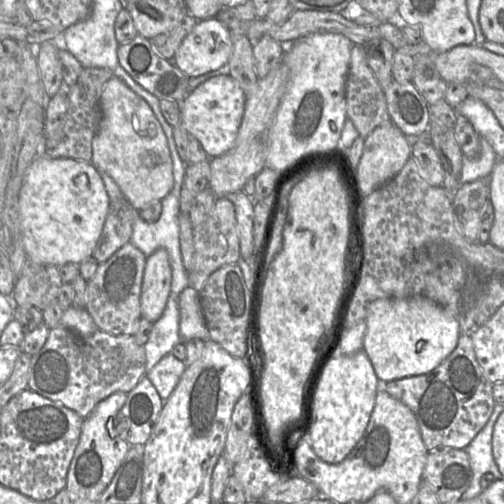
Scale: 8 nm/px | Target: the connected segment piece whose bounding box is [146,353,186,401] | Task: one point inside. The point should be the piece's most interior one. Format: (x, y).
(165, 375)

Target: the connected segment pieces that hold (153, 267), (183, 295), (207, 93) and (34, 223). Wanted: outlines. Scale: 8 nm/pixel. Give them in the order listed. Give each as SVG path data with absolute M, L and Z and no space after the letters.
M158 248L146 259L140 294L142 317L155 323L162 316L171 290L168 252Z
M188 286L179 295L179 335L181 341L199 338L210 340L205 317L200 302L199 291Z
M229 75L213 76L198 85L180 104L180 124L196 138L209 158L222 156L235 145L242 122L246 95Z
M38 155L28 167L19 194L22 240L27 258L47 265L79 265L91 256L109 211L109 195L91 162Z

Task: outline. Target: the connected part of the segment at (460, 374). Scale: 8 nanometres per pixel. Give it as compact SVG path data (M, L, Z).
M467 334L460 335L456 348L430 373L390 382L379 380L379 390L386 390L413 411L428 451L440 448L465 449L468 446L494 410L496 402L492 386L482 373L473 340Z

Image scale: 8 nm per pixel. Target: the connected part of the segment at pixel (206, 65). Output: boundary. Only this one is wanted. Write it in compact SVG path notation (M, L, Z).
M216 17L199 20L175 52L176 66L189 78L215 71L229 61L234 35Z

